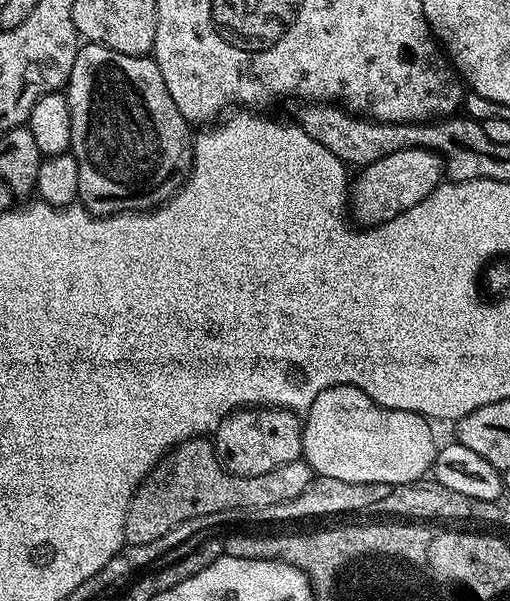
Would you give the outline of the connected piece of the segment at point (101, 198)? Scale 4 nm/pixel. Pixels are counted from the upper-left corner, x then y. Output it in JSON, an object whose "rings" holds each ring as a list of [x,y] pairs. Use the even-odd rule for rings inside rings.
{"rings":[[[91,43],[81,44],[78,55],[74,59],[74,67],[68,76],[66,86],[68,102],[70,103],[70,135],[72,148],[70,152],[78,163],[78,201],[84,208],[89,209],[93,215],[111,215],[114,213],[131,213],[133,211],[151,211],[158,205],[164,204],[169,197],[183,186],[187,175],[192,170],[192,141],[190,140],[190,126],[178,111],[174,99],[170,99],[170,91],[166,91],[166,83],[162,83],[162,71],[158,71],[155,60],[151,56],[135,57],[122,55],[105,45]]]}

